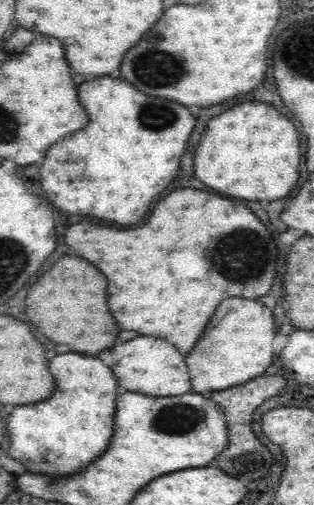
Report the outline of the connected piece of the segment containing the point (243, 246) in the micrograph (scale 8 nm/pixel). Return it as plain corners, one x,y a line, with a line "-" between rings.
200,189
172,191
156,203
154,213
138,229
110,229
90,225
88,221
70,225
66,229
66,245
108,277
108,305
122,329
168,339
183,355
193,349
202,335
204,325
214,315
214,309
226,297
252,299
254,293
256,297
268,295
276,277
278,259
272,233
248,207
230,199
220,199
218,195

